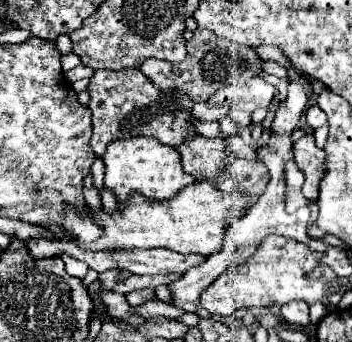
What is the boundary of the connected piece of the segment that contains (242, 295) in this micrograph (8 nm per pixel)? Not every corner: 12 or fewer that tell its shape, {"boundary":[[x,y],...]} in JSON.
{"boundary":[[283,235],[225,269],[199,305],[329,303],[329,283],[309,279],[321,253]]}

